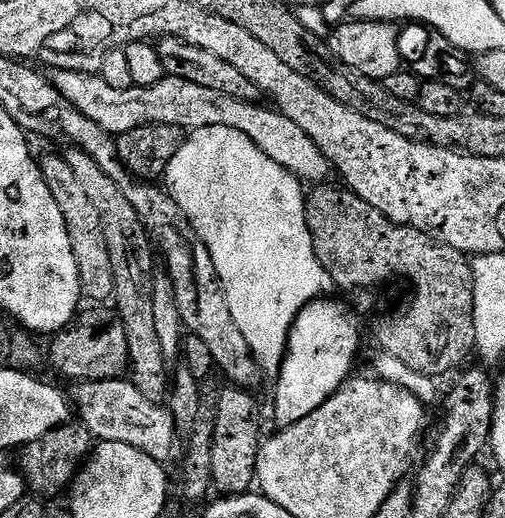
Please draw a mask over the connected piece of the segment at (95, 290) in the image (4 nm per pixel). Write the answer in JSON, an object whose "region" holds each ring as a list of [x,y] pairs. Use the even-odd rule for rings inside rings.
{"region":[[[64,155],[40,157],[43,182],[47,182],[47,190],[59,202],[59,211],[67,222],[67,234],[71,238],[71,250],[75,250],[75,262],[79,265],[81,294],[86,301],[109,300],[113,294],[113,267],[111,254],[107,254],[107,242],[103,238],[103,226],[95,214],[95,206],[87,198],[77,175],[67,166]]]}

